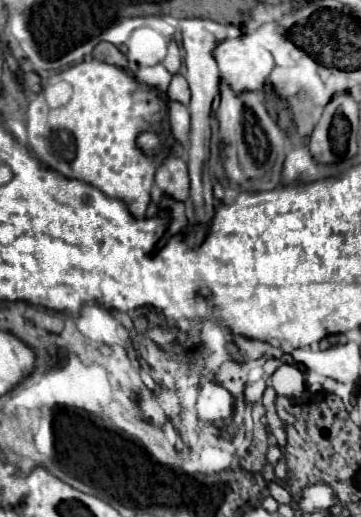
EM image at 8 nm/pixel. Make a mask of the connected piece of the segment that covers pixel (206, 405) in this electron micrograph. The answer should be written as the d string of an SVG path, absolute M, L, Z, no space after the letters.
M204 380L198 390L196 410L202 420L226 420L234 410L234 402L230 392L220 384L216 384L214 380Z

